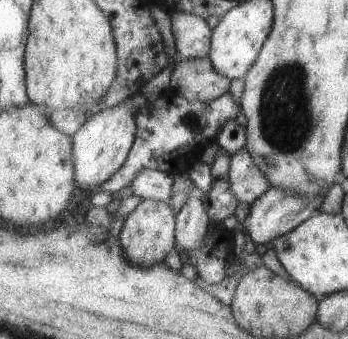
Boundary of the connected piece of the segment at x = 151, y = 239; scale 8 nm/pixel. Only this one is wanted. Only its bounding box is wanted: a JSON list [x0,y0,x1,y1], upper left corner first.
[119,199,177,267]

